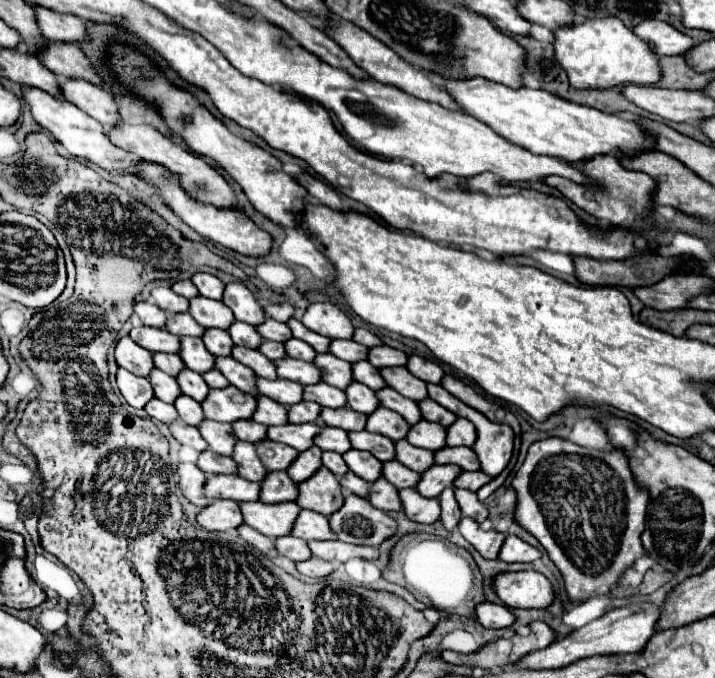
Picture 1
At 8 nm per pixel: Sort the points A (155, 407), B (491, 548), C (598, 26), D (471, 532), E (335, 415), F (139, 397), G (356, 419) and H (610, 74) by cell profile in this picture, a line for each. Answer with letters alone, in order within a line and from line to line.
A
B D
C H
E G
F

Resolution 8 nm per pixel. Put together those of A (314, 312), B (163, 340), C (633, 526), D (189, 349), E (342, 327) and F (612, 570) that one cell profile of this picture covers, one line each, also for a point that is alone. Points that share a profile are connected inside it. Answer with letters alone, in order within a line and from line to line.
A E
B
C F
D

